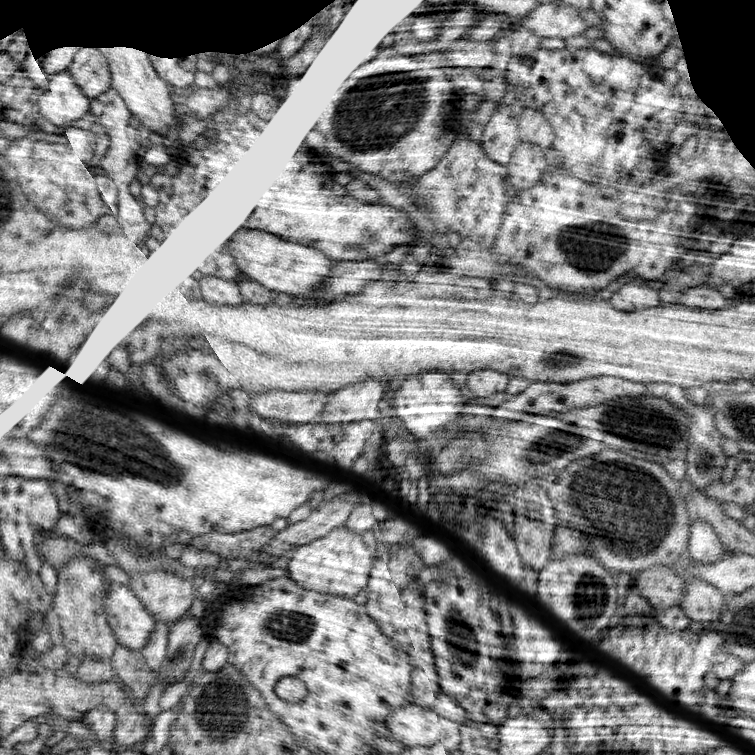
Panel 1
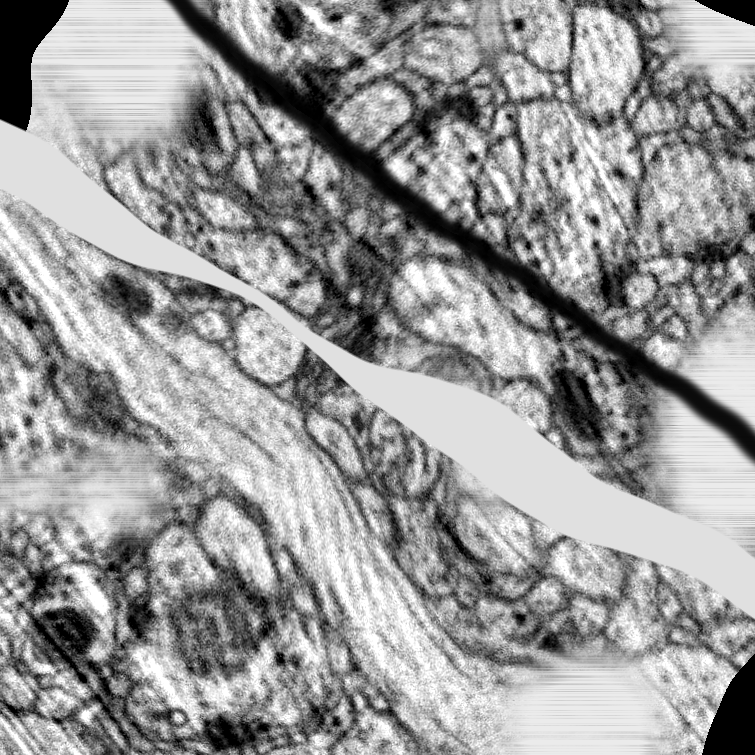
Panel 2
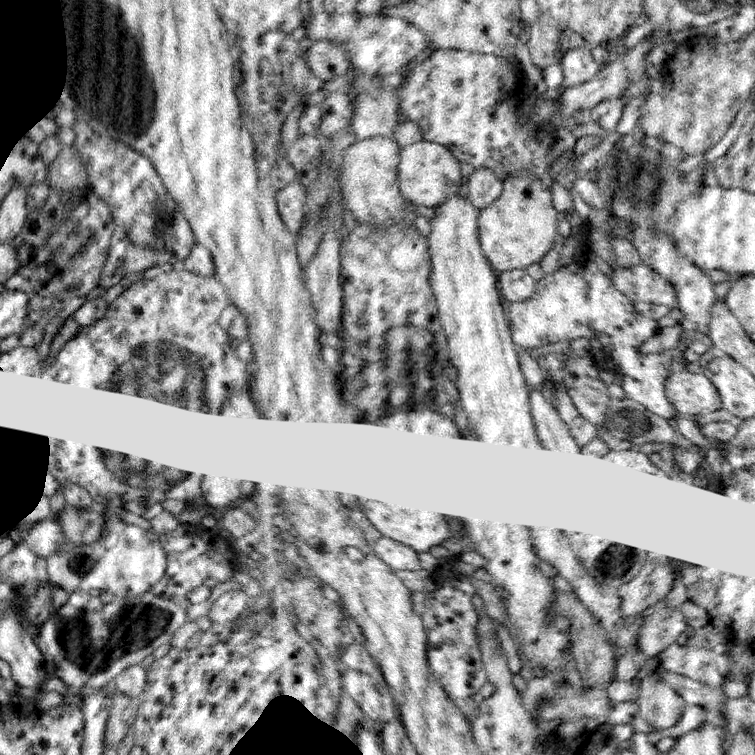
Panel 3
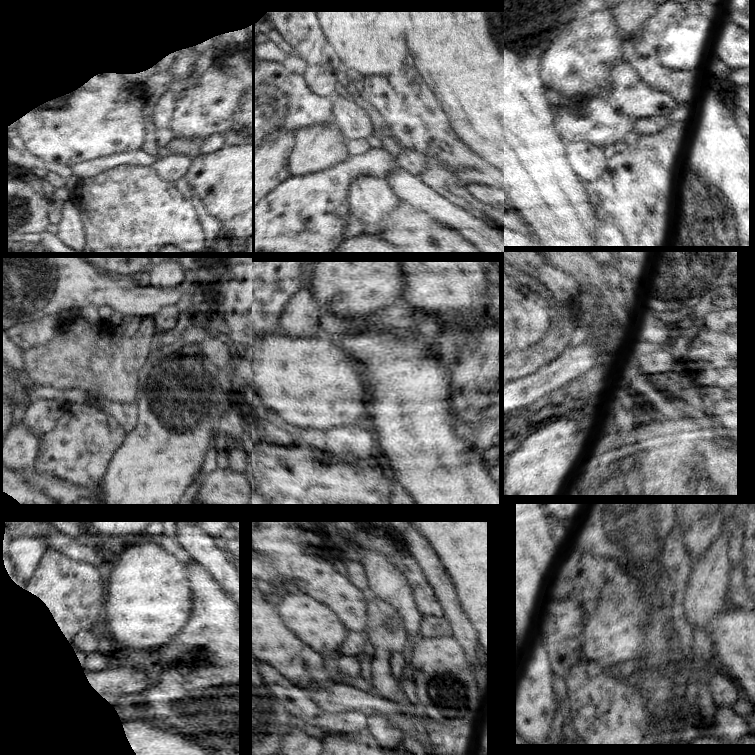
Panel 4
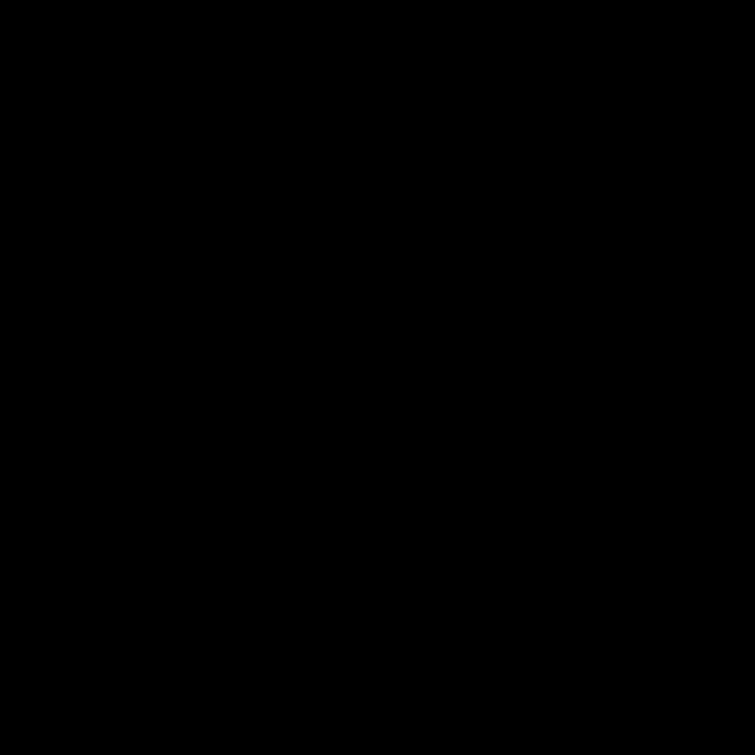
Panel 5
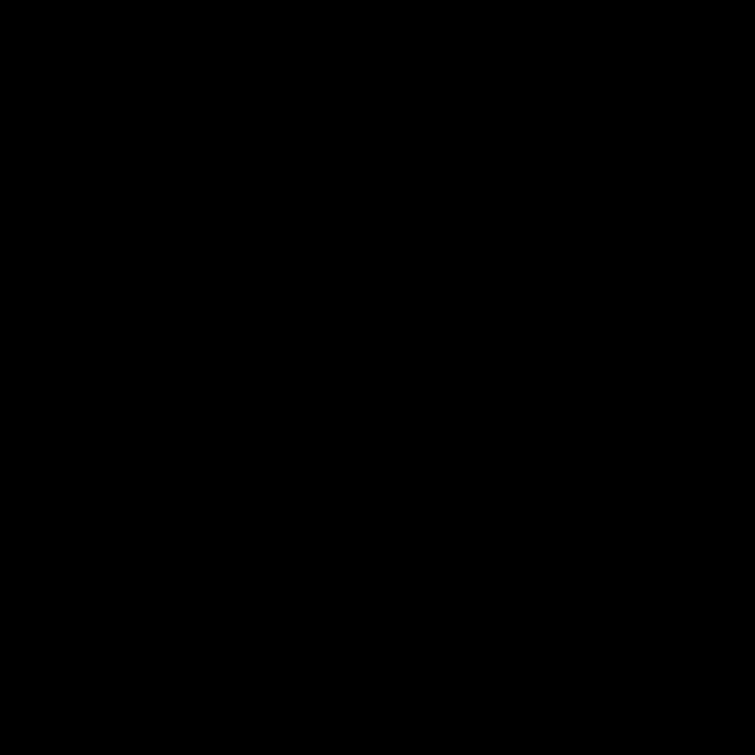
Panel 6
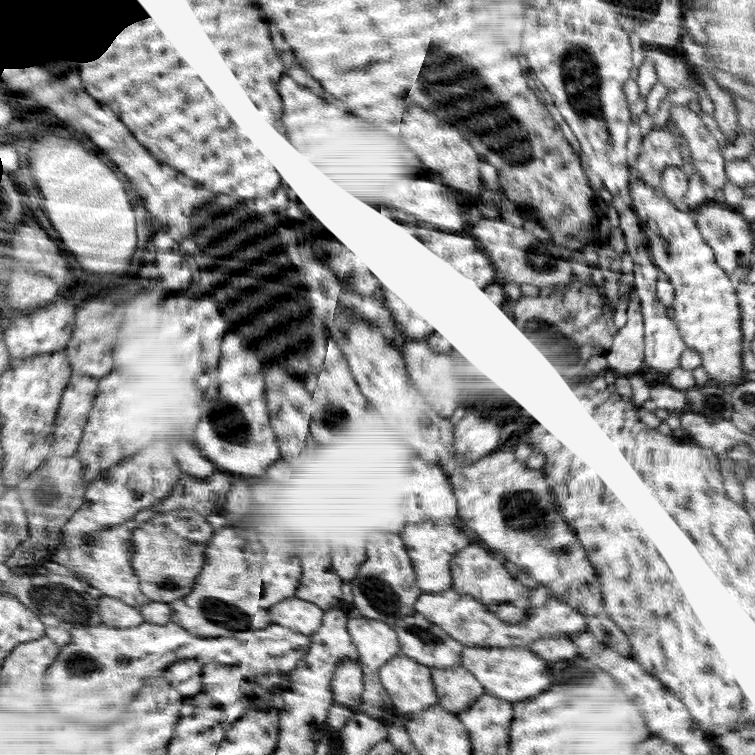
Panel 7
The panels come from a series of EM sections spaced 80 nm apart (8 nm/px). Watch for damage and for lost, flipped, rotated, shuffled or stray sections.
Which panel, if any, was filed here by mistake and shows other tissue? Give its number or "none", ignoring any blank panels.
7

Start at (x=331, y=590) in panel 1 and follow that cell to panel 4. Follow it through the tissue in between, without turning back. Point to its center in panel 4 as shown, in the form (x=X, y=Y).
(x=303, y=384)

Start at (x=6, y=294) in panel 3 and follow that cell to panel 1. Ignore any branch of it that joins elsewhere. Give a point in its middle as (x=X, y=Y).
(x=90, y=69)

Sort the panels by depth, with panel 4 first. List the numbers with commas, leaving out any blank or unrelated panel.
4, 3, 2, 1

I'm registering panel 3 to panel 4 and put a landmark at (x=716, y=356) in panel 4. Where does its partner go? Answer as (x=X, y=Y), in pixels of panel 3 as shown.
(x=194, y=548)

